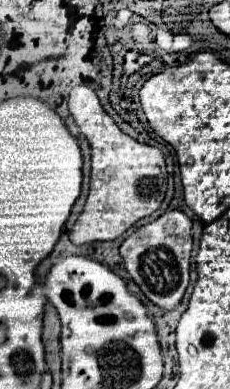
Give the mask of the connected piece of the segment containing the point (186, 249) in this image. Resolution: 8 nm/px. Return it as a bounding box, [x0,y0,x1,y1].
[121,210,193,310]

